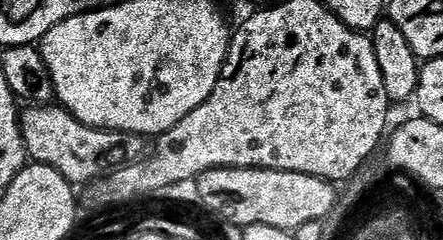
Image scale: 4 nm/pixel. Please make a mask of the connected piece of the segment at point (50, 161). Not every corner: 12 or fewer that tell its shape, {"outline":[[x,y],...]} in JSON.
{"outline":[[23,108],[27,158],[93,186],[143,160],[147,138]]}

